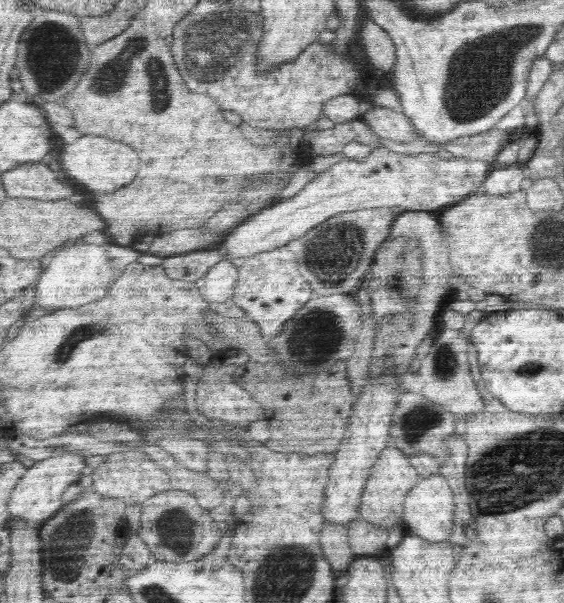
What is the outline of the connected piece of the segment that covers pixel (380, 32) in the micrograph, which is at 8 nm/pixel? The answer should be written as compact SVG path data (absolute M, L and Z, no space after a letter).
M370 17L359 25L361 43L373 67L390 71L397 60L396 46L388 32L382 29Z

